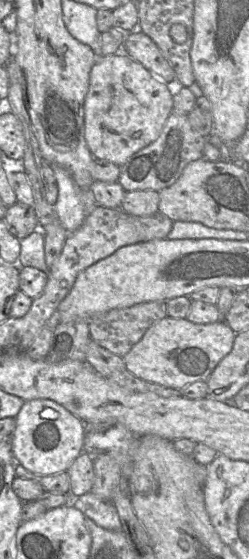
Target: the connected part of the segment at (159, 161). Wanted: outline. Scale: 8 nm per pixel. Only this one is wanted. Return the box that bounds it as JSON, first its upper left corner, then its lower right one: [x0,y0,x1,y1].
[117,113,206,192]

